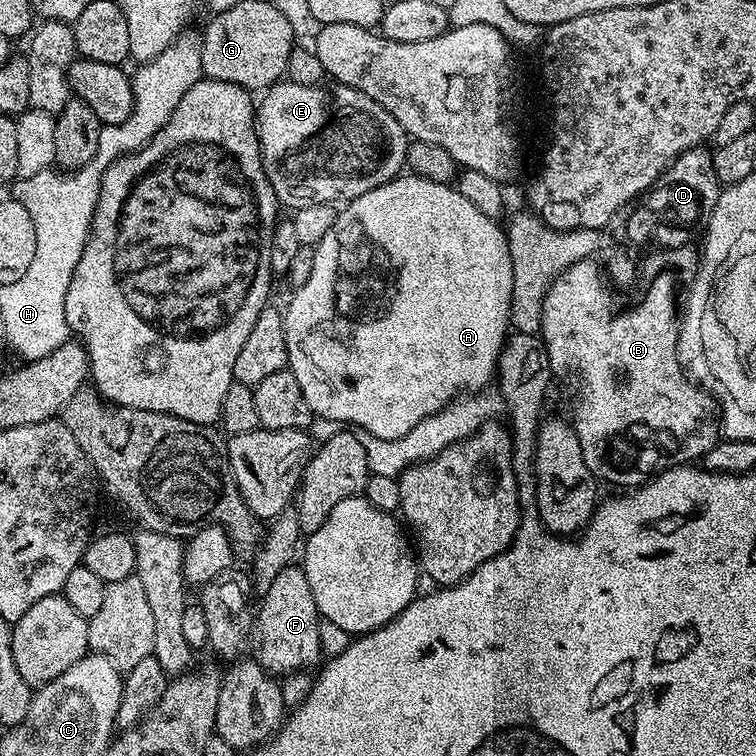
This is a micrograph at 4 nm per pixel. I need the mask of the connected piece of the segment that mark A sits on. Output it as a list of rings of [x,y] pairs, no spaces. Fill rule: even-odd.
[[[401,174],[397,176],[395,180],[386,182],[374,190],[362,194],[356,200],[347,201],[347,203],[337,211],[336,221],[332,223],[330,230],[326,230],[326,234],[314,245],[310,278],[306,278],[306,282],[299,284],[295,289],[296,293],[292,296],[292,301],[288,304],[288,309],[285,307],[282,312],[284,317],[284,333],[286,334],[288,368],[294,374],[294,378],[298,378],[298,386],[302,386],[302,394],[306,394],[306,402],[310,406],[312,413],[321,420],[336,420],[341,426],[351,426],[356,430],[365,428],[363,431],[374,438],[397,440],[408,434],[414,426],[418,426],[418,422],[422,422],[428,416],[433,416],[435,412],[441,412],[446,405],[452,403],[461,393],[472,394],[477,390],[487,389],[484,387],[486,387],[488,383],[490,385],[493,383],[496,375],[496,363],[500,357],[500,349],[504,347],[504,341],[510,332],[510,302],[512,301],[512,259],[510,258],[510,246],[508,245],[505,229],[501,227],[501,225],[499,228],[496,223],[497,221],[493,219],[493,217],[482,214],[482,210],[478,210],[478,206],[474,206],[468,199],[462,198],[460,191],[452,184],[430,182],[426,178],[418,178],[411,174]],[[424,324],[428,324],[430,331],[436,332],[436,368],[424,368]]]

